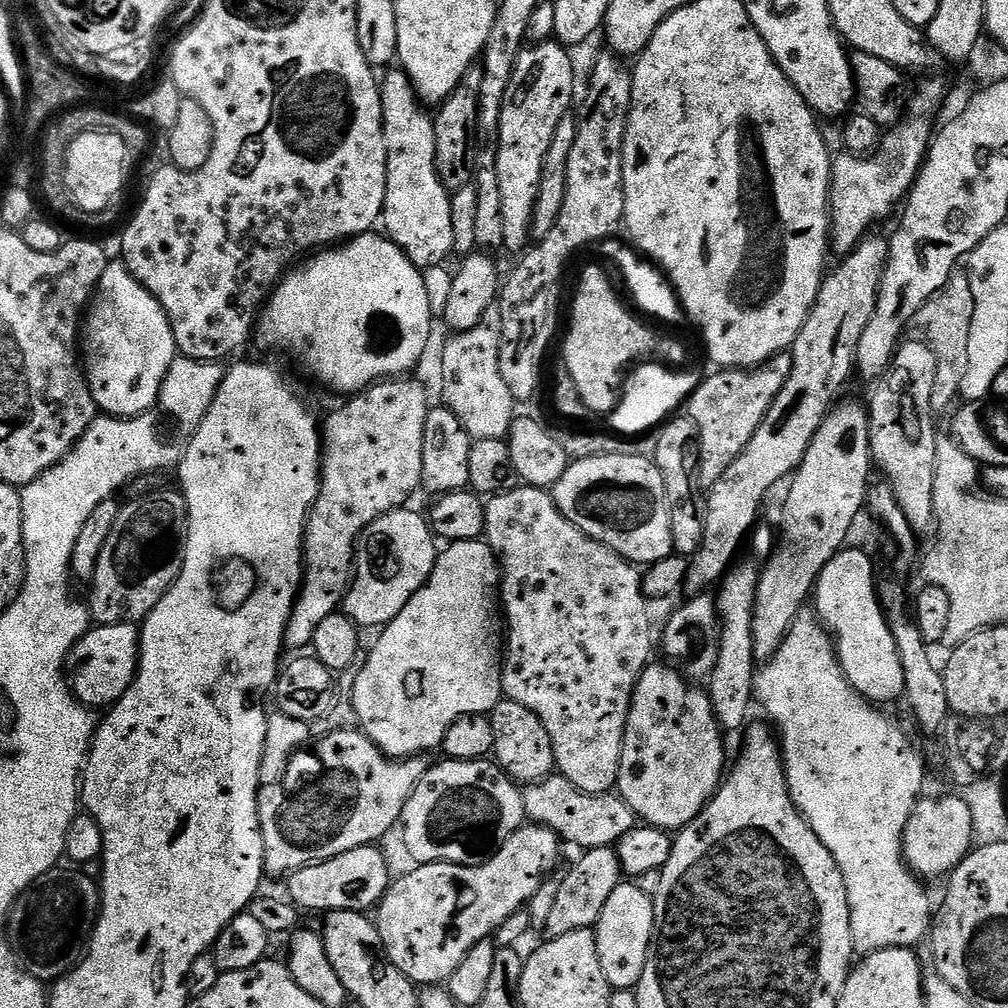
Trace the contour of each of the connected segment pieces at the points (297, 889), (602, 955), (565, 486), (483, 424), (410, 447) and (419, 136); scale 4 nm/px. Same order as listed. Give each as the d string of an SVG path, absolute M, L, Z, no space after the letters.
M365 846L346 850L320 864L300 868L287 877L287 895L297 909L308 912L362 912L367 913L379 905L390 883L388 860L379 852L379 847Z
M621 882L606 900L600 921L594 926L598 962L602 962L602 974L612 989L635 989L646 970L648 954L652 951L652 931L656 929L656 905L636 882Z
M591 456L585 460L572 460L566 474L562 474L560 481L550 491L565 519L590 539L610 546L610 550L617 552L629 564L647 566L673 555L670 502L666 498L662 474L649 457Z
M494 303L488 307L486 314L474 326L474 330L457 332L449 335L448 345L444 348L444 353L440 356L440 376L444 379L444 400L443 403L455 414L458 422L468 431L473 440L485 440L494 438L495 440L505 439L514 419L514 401L510 394L510 386L506 386L506 381L502 379L500 369L500 335L502 334L502 314L499 303Z
M412 378L381 380L371 388L355 393L345 408L338 409L329 416L328 421L323 421L320 489L304 529L304 579L284 635L285 645L289 649L307 649L318 625L343 605L354 572L354 557L360 535L387 512L405 507L416 488L418 492L421 487L422 438L430 401L427 390L419 382L408 379Z
M385 71L379 86L386 142L386 198L382 228L384 224L383 231L388 239L399 246L415 268L436 268L454 252L454 226L450 219L452 198L442 186L436 169L436 121L431 115L420 112L416 91L404 71Z

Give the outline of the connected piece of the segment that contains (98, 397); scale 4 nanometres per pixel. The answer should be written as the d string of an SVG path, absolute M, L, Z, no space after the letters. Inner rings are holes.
M113 259L98 282L82 324L82 371L88 377L97 409L105 416L117 418L140 416L143 412L149 412L156 405L162 382L177 359L176 339L168 315L159 302L130 274L123 259Z

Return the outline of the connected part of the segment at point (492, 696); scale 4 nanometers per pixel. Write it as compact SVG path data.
M483 539L471 540L470 542L451 542L448 548L439 553L436 558L436 565L430 574L430 578L410 598L408 603L389 624L385 624L379 633L380 641L373 648L370 648L366 658L366 666L362 674L358 674L358 682L354 682L354 710L359 727L365 736L369 736L377 746L379 746L387 756L393 758L407 758L431 753L431 748L439 749L446 738L446 730L458 722L458 718L463 716L482 716L491 713L502 698L504 687L500 681L502 671L502 601L500 598L500 582L502 573L500 561L497 560L492 547Z

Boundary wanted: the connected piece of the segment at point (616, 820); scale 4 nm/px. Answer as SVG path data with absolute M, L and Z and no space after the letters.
M559 774L547 776L545 780L537 784L527 785L523 789L523 793L525 817L531 823L541 824L543 828L555 832L565 845L577 844L580 850L613 847L631 828L637 827L638 824L634 810L630 810L628 803L619 794L613 794L612 792L607 792L601 796L586 794L582 790L578 790L578 786L573 786L567 778Z

